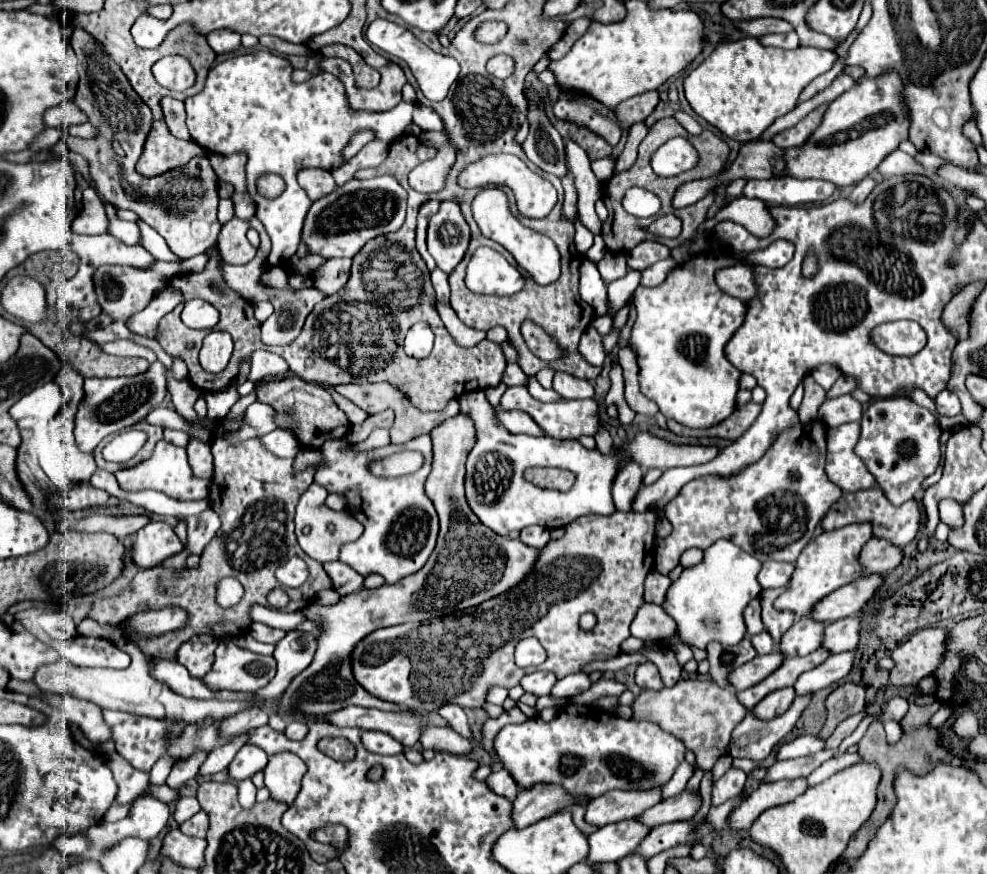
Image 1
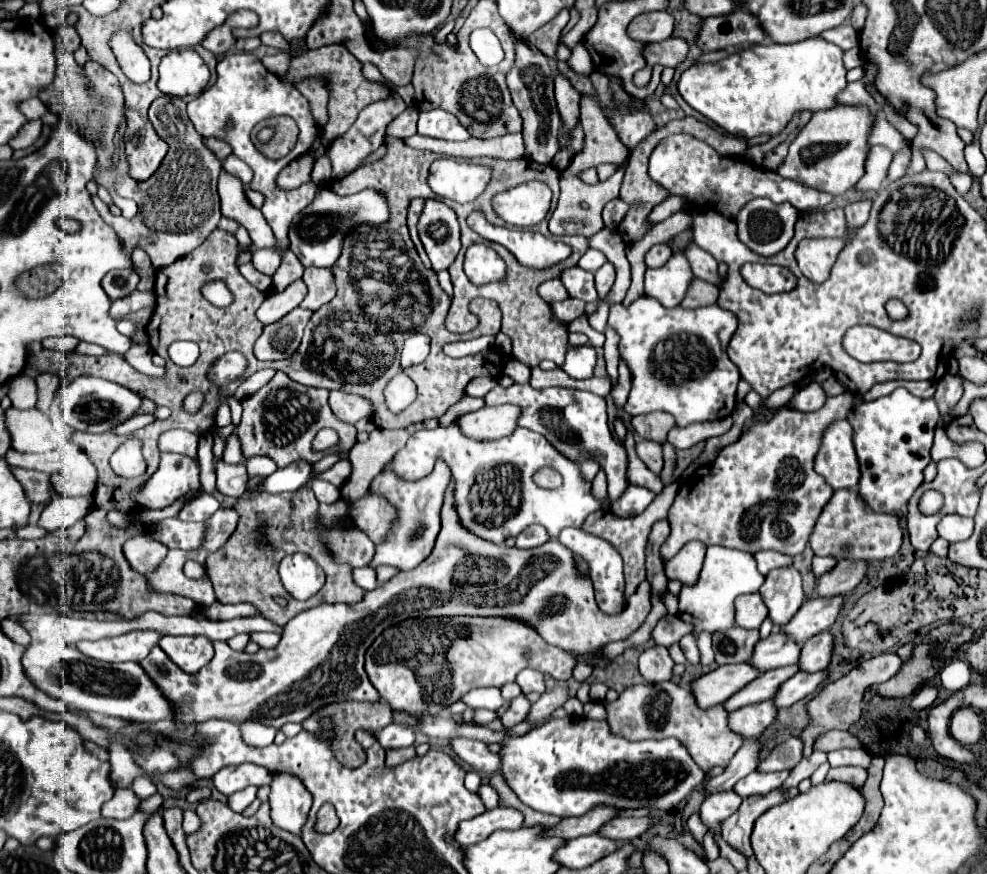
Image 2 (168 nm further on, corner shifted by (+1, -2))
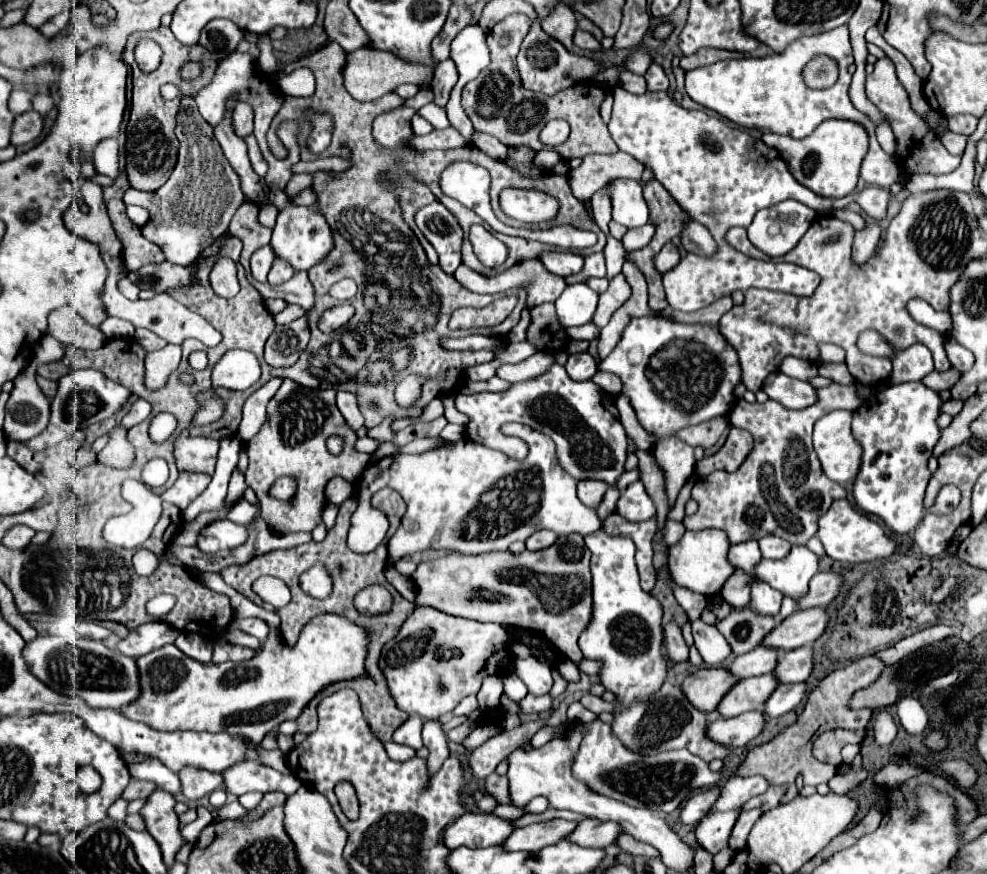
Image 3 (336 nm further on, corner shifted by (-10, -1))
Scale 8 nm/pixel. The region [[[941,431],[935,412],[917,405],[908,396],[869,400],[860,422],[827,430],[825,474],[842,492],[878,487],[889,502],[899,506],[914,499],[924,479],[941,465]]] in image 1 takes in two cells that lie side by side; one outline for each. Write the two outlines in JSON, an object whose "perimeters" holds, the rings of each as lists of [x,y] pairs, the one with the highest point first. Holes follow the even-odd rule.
{"perimeters":[[[[893,396],[883,399],[872,399],[861,416],[859,440],[854,447],[855,454],[867,467],[869,474],[873,475],[876,487],[884,493],[885,497],[895,506],[914,499],[917,492],[922,489],[926,477],[929,477],[941,465],[943,447],[940,446],[942,428],[935,412],[929,411],[914,403],[908,396]]],[[[860,422],[843,423],[827,430],[825,474],[845,493],[876,487],[873,475],[855,454],[859,434]]]]}

